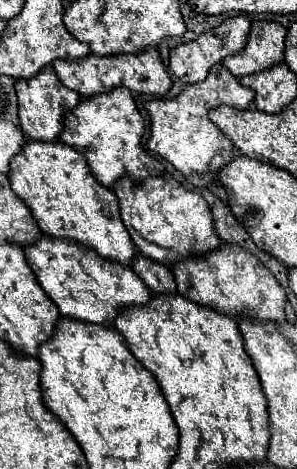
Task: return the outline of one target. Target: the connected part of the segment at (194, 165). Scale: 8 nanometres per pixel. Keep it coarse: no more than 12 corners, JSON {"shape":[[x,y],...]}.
{"shape":[[216,63],[178,97],[146,101],[148,149],[196,187],[234,157],[210,121],[254,91]]}

